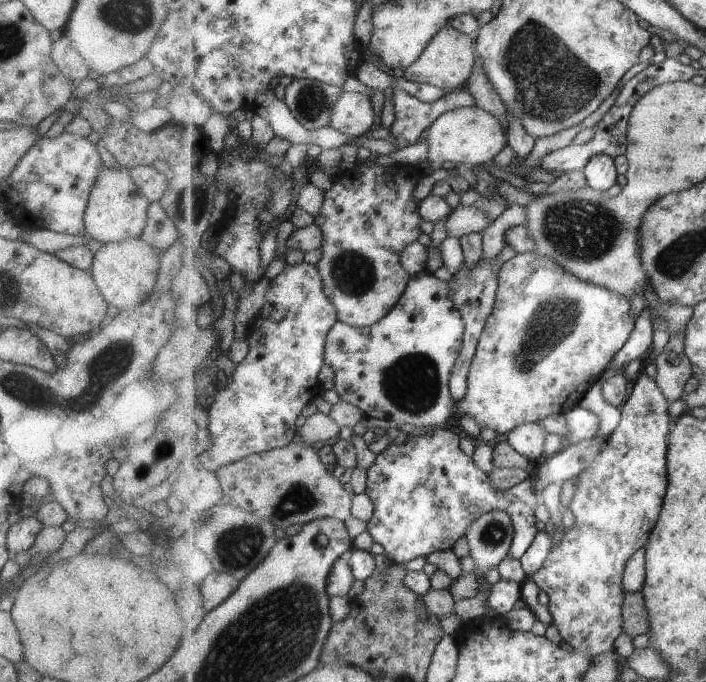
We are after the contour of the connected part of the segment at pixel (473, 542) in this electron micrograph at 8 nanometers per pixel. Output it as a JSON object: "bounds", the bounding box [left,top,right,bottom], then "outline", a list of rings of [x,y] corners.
{"bounds":[466,511,514,580],"outline":[[[504,511],[489,512],[470,527],[466,538],[479,580],[509,556],[514,536],[512,517]]]}

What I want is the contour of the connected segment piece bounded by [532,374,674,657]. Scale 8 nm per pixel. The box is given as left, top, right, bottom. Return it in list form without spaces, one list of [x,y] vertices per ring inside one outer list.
[[[641,374],[637,378],[633,392],[625,406],[622,408],[622,420],[620,426],[607,438],[604,448],[601,453],[595,458],[594,464],[588,467],[583,473],[579,474],[580,480],[576,488],[570,509],[575,515],[575,523],[567,530],[565,536],[559,544],[555,546],[548,555],[547,561],[542,570],[539,570],[532,580],[539,586],[540,590],[545,591],[550,598],[548,608],[554,619],[554,624],[559,628],[561,637],[566,643],[575,648],[581,653],[591,657],[601,657],[614,652],[615,640],[624,633],[624,601],[626,591],[624,590],[624,573],[628,561],[642,548],[646,547],[649,541],[653,528],[656,528],[659,516],[663,508],[663,500],[669,488],[669,470],[668,470],[668,455],[670,444],[670,432],[672,430],[673,421],[669,415],[671,402],[665,397],[656,380],[651,380],[645,374]]]

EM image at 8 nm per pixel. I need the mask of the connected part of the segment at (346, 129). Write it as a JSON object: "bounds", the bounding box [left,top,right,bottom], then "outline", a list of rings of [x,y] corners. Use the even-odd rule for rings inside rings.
{"bounds":[330,92,378,138],"outline":[[[342,92],[331,110],[330,126],[351,138],[364,136],[378,123],[370,98],[357,92]]]}

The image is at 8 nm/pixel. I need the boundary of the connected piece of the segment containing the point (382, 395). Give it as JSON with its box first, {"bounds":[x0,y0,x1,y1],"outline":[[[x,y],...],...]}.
{"bounds":[324,271,465,426],"outline":[[[425,271],[411,276],[407,291],[393,311],[369,327],[338,321],[326,339],[324,362],[332,367],[335,391],[340,400],[357,406],[364,417],[374,417],[397,425],[441,426],[455,416],[456,404],[450,381],[457,358],[462,354],[465,320],[452,300],[448,282]]]}

